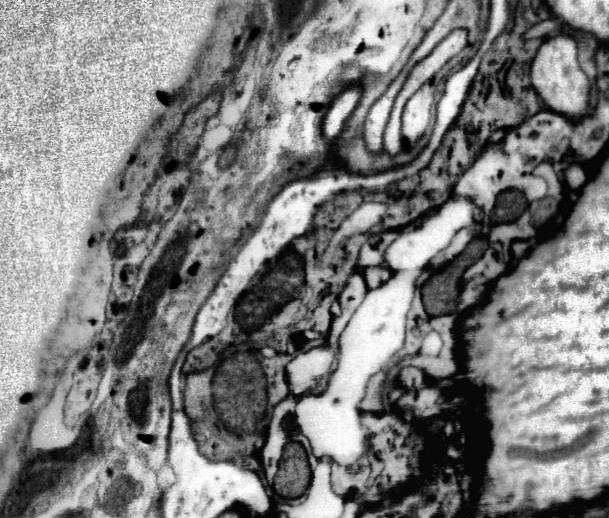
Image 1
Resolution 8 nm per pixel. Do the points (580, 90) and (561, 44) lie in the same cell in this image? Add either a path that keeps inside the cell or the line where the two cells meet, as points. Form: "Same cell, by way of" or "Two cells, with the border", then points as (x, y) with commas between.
Same cell, by way of (572, 67)

